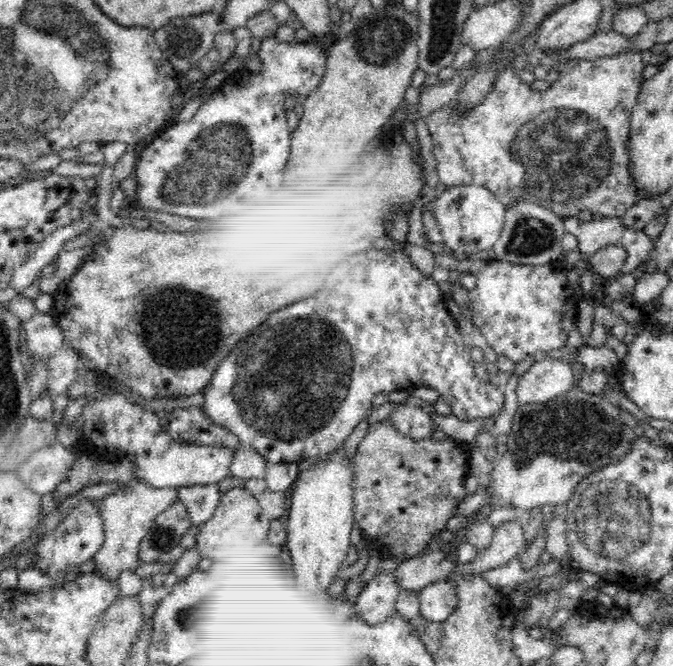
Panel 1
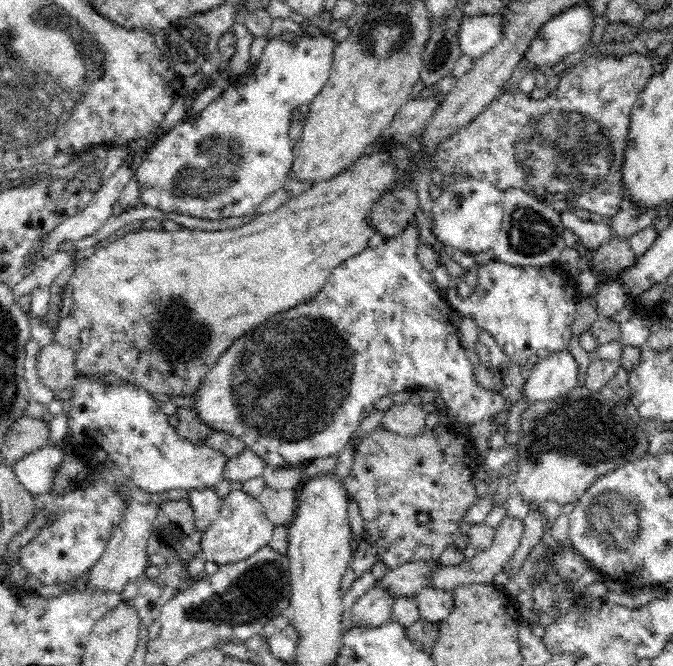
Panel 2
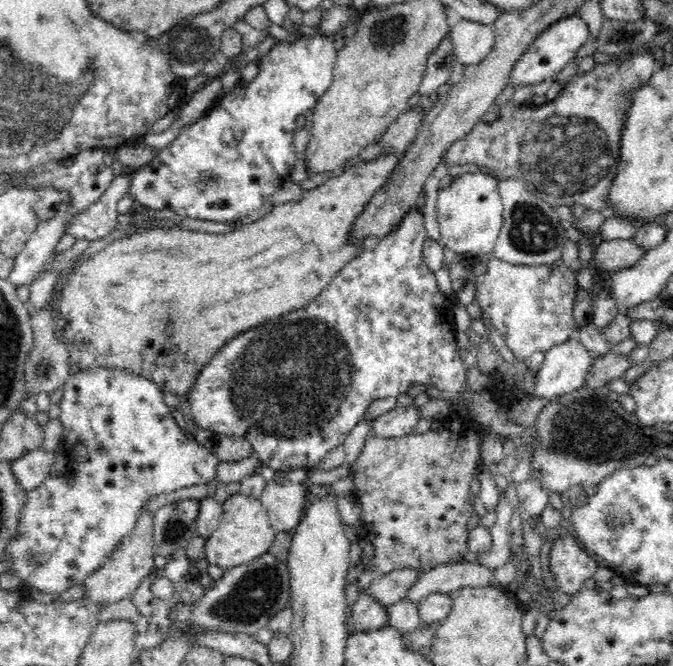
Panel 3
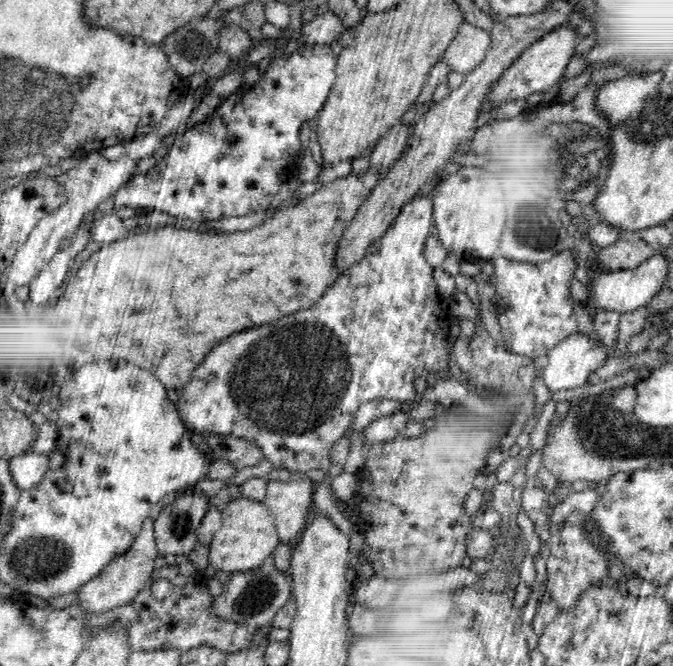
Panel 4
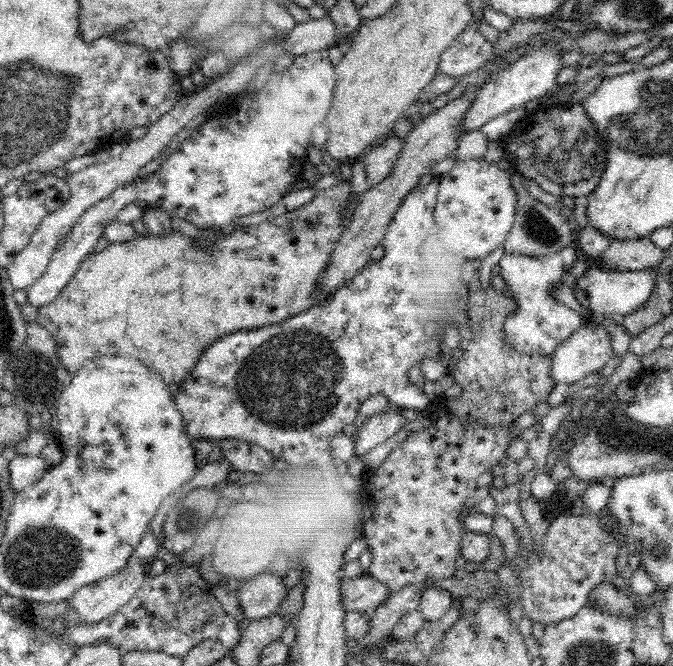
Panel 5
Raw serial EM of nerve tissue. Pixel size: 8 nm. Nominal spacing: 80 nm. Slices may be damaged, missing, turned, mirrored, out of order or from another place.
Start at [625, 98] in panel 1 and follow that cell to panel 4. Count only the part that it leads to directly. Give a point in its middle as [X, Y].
[562, 150]

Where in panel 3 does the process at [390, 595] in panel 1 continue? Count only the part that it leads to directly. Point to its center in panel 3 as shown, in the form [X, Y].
[366, 614]

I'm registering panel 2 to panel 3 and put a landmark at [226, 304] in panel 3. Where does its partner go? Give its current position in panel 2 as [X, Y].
[226, 304]

